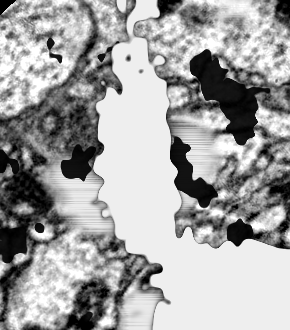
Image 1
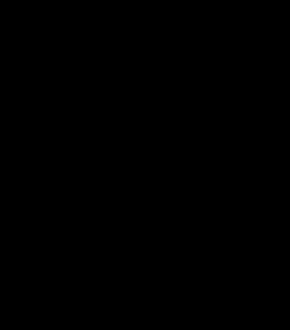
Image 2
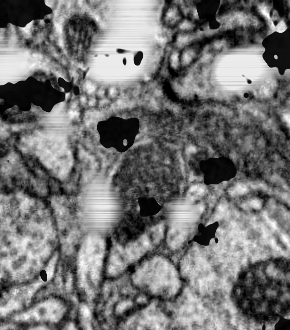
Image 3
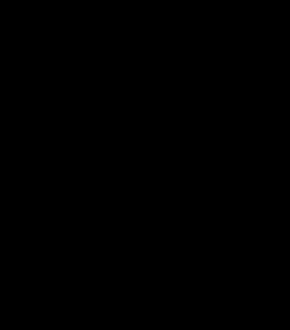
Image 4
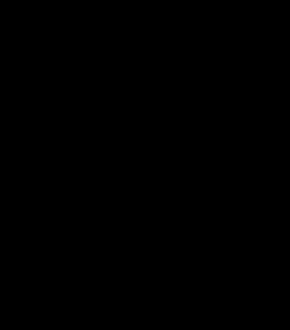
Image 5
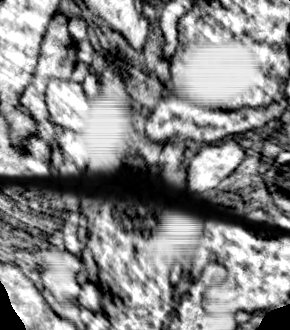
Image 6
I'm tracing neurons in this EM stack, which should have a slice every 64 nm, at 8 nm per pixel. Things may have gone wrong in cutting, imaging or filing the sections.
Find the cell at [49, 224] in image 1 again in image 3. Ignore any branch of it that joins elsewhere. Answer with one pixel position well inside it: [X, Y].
[231, 19]

